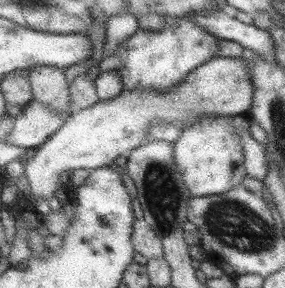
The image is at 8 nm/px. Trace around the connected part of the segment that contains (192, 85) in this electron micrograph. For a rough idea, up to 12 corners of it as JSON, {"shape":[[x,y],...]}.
{"shape":[[243,57],[76,110],[24,162],[30,200],[108,167],[154,123],[245,116]]}

